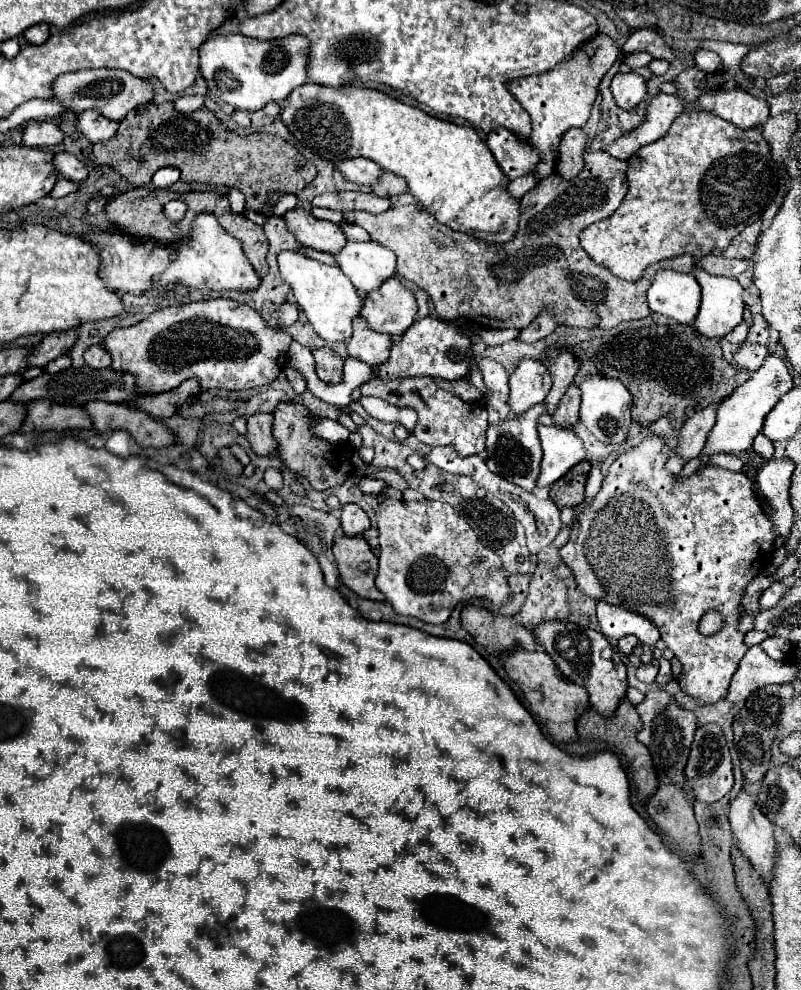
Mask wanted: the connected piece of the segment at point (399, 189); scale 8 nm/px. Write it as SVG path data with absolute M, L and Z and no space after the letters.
M384 171L380 181L372 185L372 193L376 193L378 197L388 197L388 199L396 195L404 195L406 191L408 191L406 181L398 175L392 175L390 171Z

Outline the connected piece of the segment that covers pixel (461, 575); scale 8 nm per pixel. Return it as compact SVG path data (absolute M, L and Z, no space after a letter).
M384 499L376 511L378 519L378 539L380 539L380 565L376 573L376 587L384 593L386 601L394 607L400 615L410 615L416 619L422 619L426 623L440 625L444 623L452 609L458 603L466 603L472 597L488 597L492 603L500 605L508 597L508 583L502 575L502 563L500 557L484 547L472 527L454 513L454 509L448 503L440 501L396 501L396 499Z

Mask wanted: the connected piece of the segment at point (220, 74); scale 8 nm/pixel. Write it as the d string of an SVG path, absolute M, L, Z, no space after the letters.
M244 35L210 37L206 43L200 45L200 75L206 81L208 93L214 95L216 99L232 105L234 109L258 111L266 103L284 101L290 91L294 91L296 87L308 81L308 71L306 71L308 69L308 47L310 47L310 41L300 35L288 35L288 37L272 39L272 41L256 41Z

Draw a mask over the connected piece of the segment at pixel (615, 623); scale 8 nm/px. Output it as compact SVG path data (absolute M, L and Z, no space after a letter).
M598 603L596 617L601 632L606 637L620 639L624 635L636 635L642 645L656 645L656 641L660 639L656 625L638 613L630 613L626 609L612 607L608 603Z

